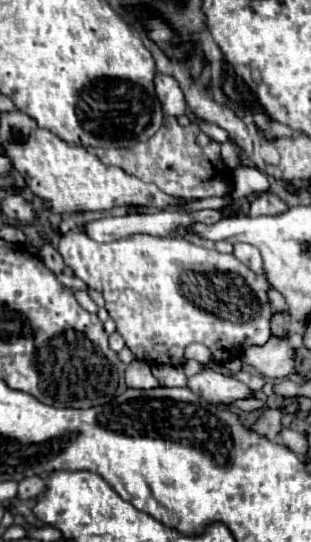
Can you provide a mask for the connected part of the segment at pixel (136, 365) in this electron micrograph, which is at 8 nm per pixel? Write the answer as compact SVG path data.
M132 360L126 368L126 386L128 388L156 388L160 384L152 376L150 366L144 360Z

